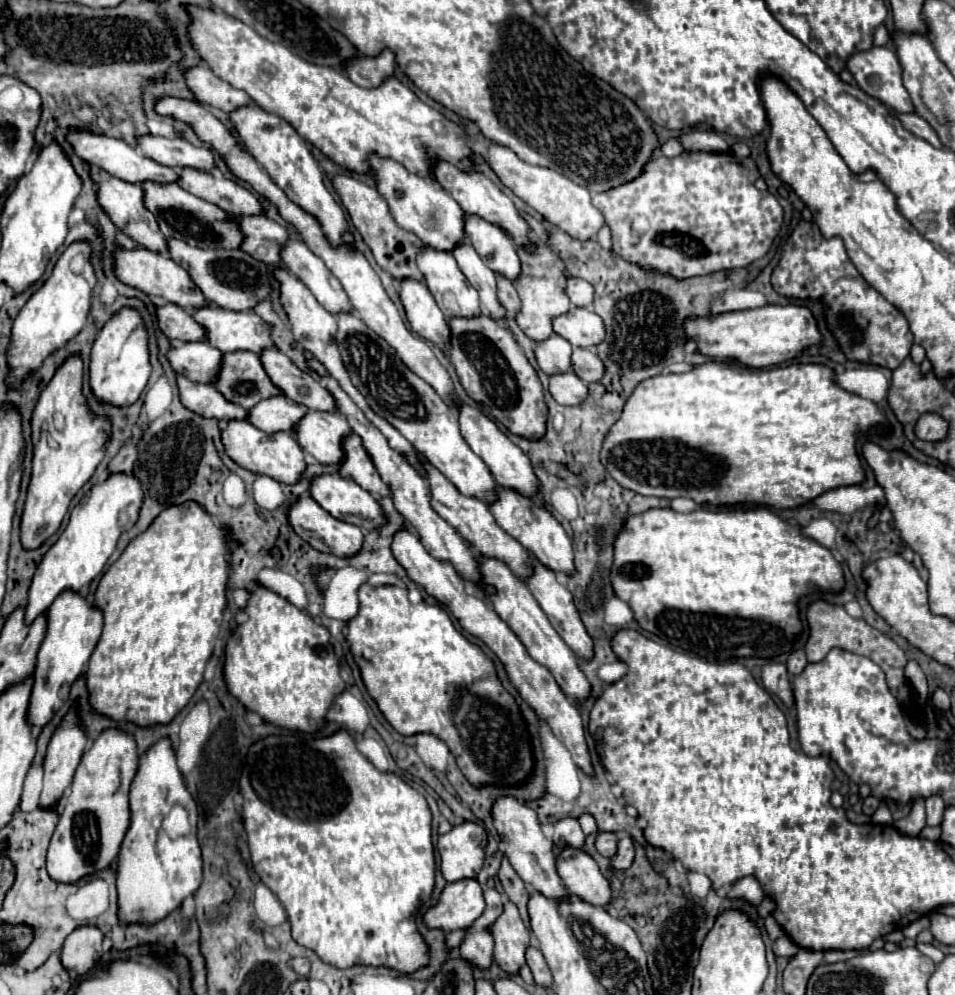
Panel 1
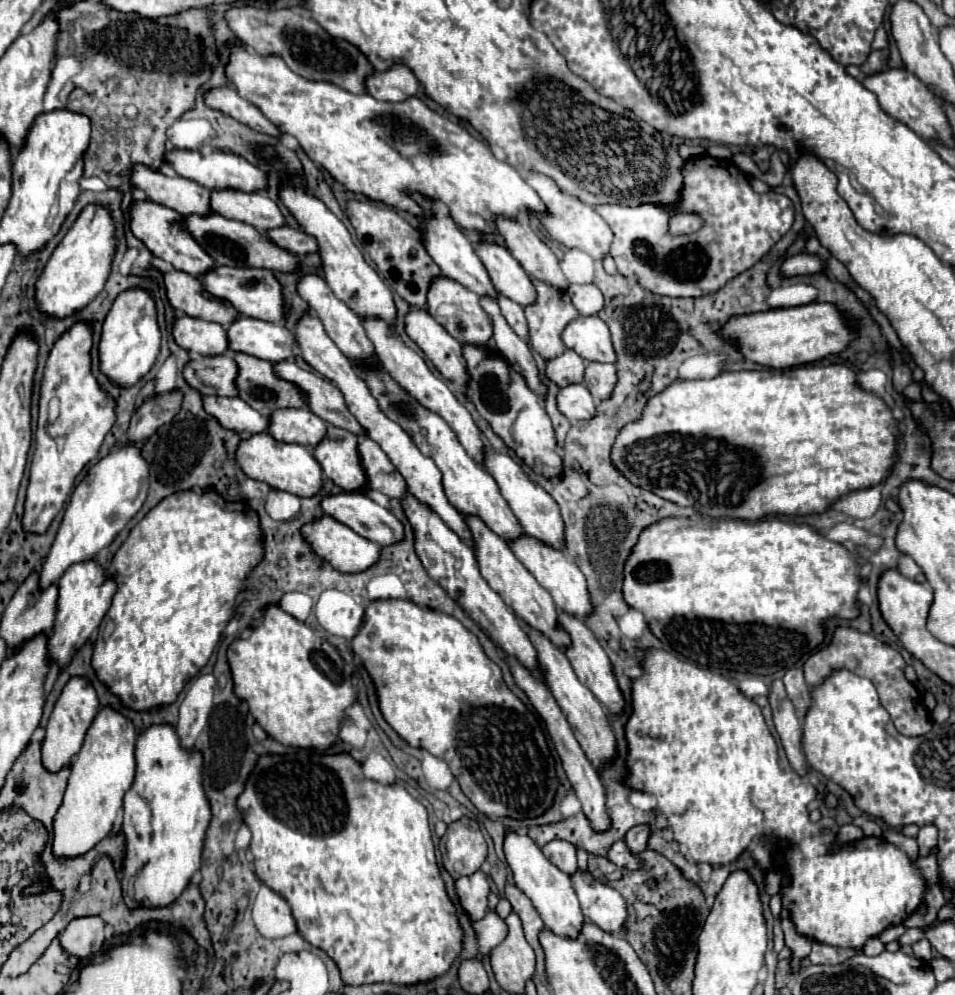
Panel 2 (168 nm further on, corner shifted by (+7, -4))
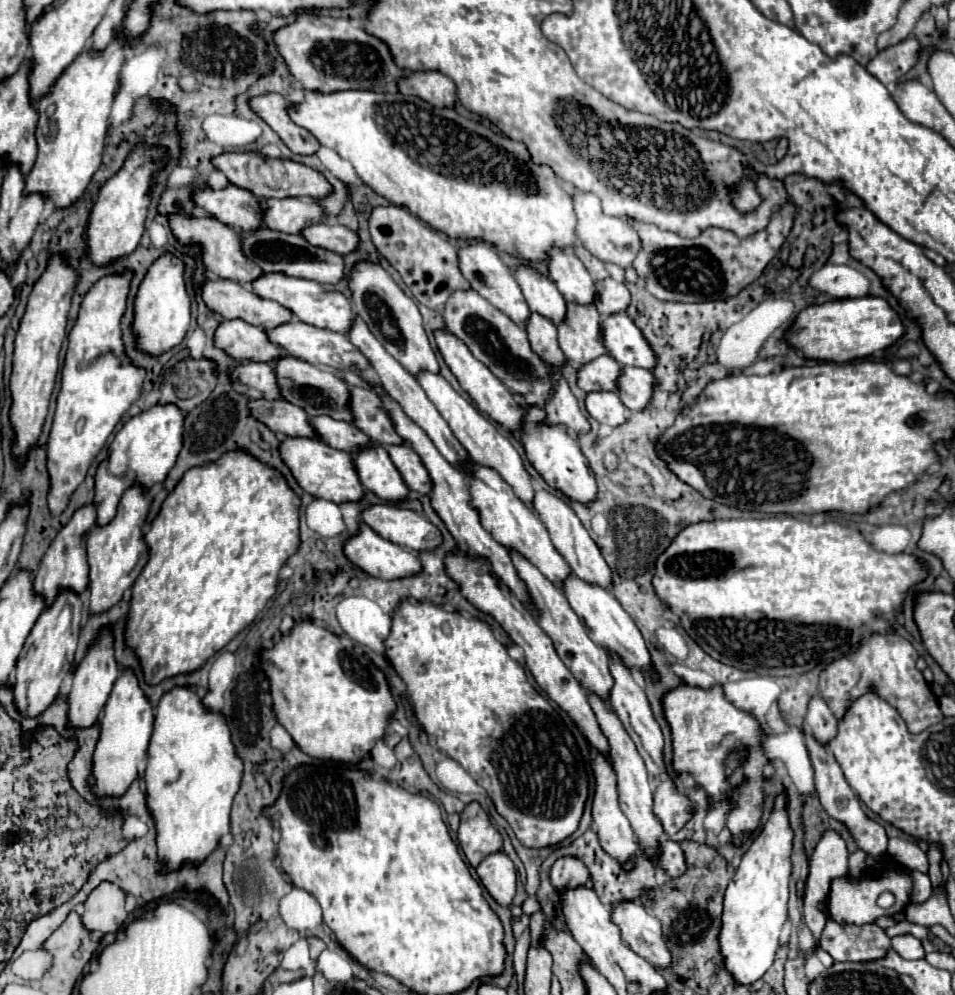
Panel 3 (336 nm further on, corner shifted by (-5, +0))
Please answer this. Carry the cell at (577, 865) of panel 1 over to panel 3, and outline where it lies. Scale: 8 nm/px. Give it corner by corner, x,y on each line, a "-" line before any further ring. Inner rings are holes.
624,902
612,908
612,922
620,928
624,942
654,968
670,966
670,950
662,942
660,922
638,902

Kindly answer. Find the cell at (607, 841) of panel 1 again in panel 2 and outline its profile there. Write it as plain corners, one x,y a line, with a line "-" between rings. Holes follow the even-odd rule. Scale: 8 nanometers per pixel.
624,840
614,842
614,846
610,846
610,854
606,854
606,858
608,858
610,862
614,862
618,868
630,868
630,870
636,870
636,868
640,866
638,856
630,854
630,850
626,848
626,842
624,842

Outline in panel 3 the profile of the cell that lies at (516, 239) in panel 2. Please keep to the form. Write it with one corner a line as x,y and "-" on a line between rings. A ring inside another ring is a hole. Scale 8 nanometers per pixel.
554,248
548,262
550,276
554,278
558,290
566,302
574,304
594,304
596,302
596,282
576,258
574,252
564,252

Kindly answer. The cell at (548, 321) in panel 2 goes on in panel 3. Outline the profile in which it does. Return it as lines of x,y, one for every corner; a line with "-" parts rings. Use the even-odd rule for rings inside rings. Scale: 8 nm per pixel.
568,304
568,316
558,326
558,340
566,358
578,364
590,362
608,352
602,342
600,314
594,306

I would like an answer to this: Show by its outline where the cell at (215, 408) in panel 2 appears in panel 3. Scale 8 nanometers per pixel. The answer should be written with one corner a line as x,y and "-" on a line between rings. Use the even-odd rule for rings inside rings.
250,400
248,406
252,414
274,432
318,440
316,430
310,426
310,416
300,406
286,400

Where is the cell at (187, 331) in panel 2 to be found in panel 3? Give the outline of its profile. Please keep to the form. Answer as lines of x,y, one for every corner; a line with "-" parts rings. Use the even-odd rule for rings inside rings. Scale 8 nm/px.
222,320
214,334
214,342
238,362
278,362
278,358
286,356
278,344
270,342
264,328
244,320

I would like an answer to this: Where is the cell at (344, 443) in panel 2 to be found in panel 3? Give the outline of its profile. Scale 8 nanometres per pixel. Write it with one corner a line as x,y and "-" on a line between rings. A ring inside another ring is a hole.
382,446
362,450
354,460
362,486
386,502
402,502
408,498
410,488
402,480
398,468
392,464
388,452

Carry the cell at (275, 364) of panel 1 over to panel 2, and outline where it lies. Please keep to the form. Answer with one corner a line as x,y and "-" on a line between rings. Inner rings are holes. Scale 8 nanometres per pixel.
292,358
290,362
276,362
274,374
278,374
278,378
286,378
286,382
294,382
294,386
298,386
298,390
302,390
306,398
310,398
310,402
306,402
308,408
324,422
344,428
352,434
364,432
364,428
346,408
342,392
330,380
298,368

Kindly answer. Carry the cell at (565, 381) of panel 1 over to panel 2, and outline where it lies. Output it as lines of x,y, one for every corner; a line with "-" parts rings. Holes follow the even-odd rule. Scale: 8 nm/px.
584,384
560,388
556,396
556,406
566,418
572,418
572,420
588,420
596,414
592,394

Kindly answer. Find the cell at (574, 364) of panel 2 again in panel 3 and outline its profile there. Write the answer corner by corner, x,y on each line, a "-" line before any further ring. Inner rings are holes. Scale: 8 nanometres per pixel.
600,356
578,370
578,386
586,392
618,392
622,366
612,356

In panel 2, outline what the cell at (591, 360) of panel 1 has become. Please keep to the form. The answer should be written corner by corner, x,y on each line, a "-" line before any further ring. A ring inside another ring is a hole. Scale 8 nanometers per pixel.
588,362
584,384
590,390
594,398
608,398
612,394
612,388
616,384
616,368
614,364
602,364
602,362

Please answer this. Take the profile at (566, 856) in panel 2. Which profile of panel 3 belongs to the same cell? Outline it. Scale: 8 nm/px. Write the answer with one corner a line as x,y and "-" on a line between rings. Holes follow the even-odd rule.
560,858
552,866
550,872
550,882
556,890
556,894
564,894
566,890
574,890
578,886
584,886
588,882
588,870
578,858

